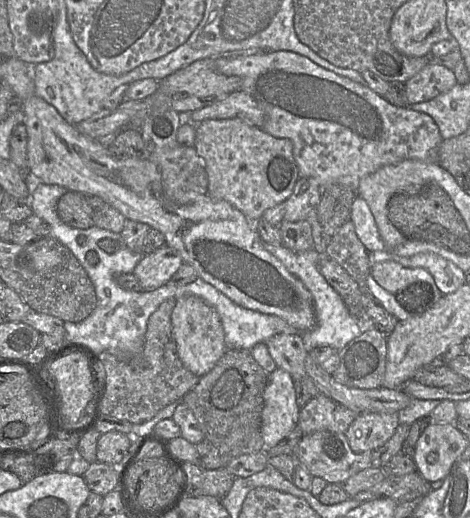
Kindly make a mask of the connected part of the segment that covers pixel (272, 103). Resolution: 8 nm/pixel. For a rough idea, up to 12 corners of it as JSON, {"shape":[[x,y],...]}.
{"shape":[[303,55],[215,69],[293,144],[299,177],[357,192],[408,159],[438,163],[430,115]]}

